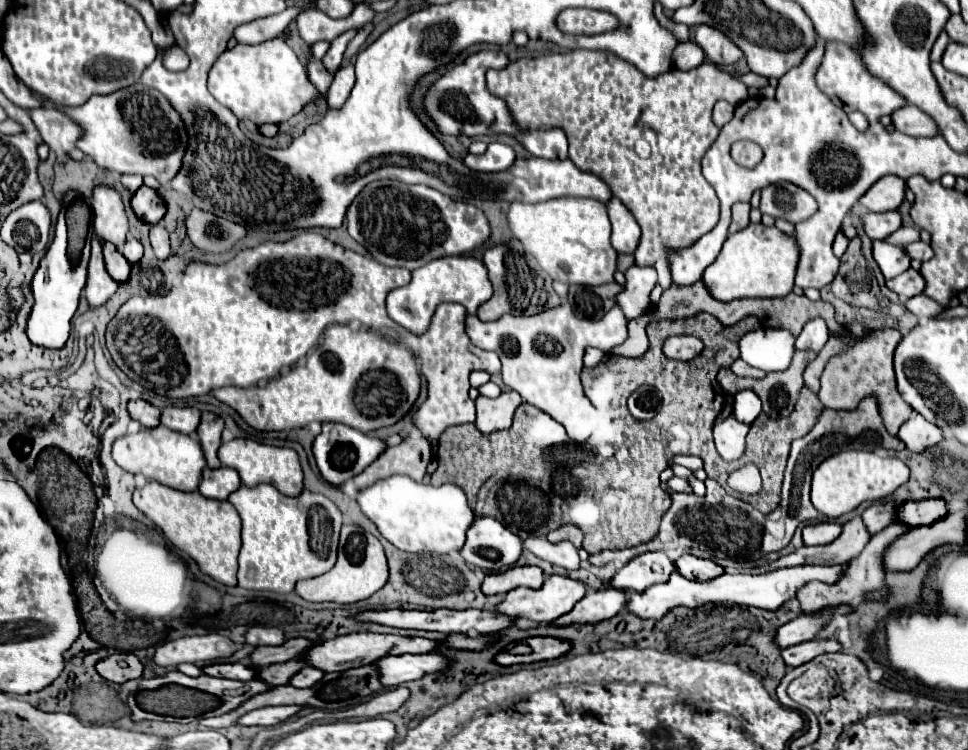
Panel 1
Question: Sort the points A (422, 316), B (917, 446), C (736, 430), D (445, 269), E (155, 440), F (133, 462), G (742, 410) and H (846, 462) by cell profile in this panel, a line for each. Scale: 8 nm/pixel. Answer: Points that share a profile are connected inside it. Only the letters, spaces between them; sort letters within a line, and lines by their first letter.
A D
B
C
E F
G
H

